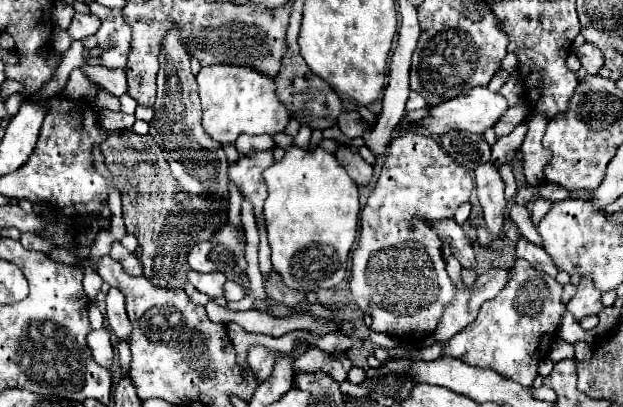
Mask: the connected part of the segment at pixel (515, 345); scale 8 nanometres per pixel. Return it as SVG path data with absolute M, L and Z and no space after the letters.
M517 258L509 268L509 282L499 296L487 300L475 322L443 344L443 354L459 358L469 366L491 368L521 386L531 386L537 376L537 366L547 356L561 314L565 312L561 292L563 286L555 278L531 268L527 260Z

